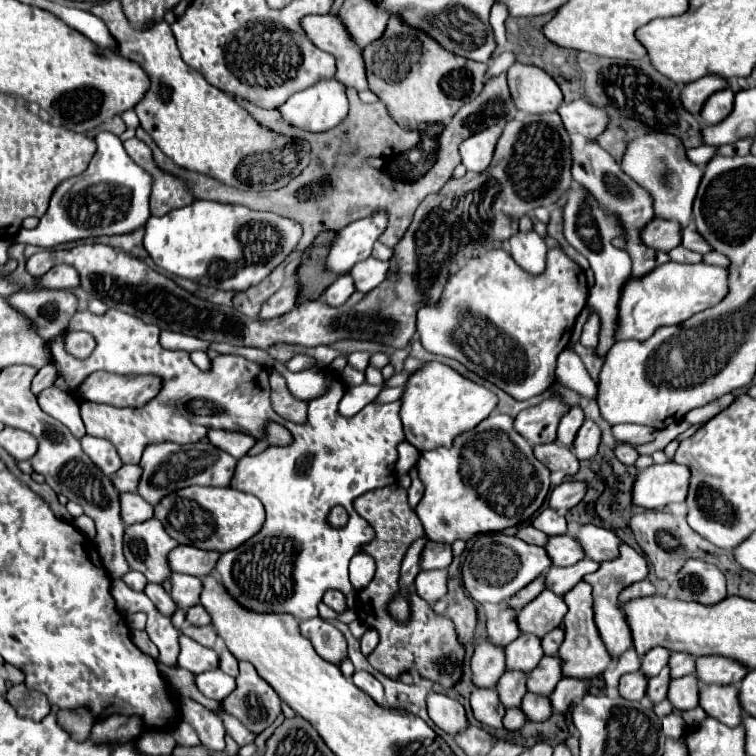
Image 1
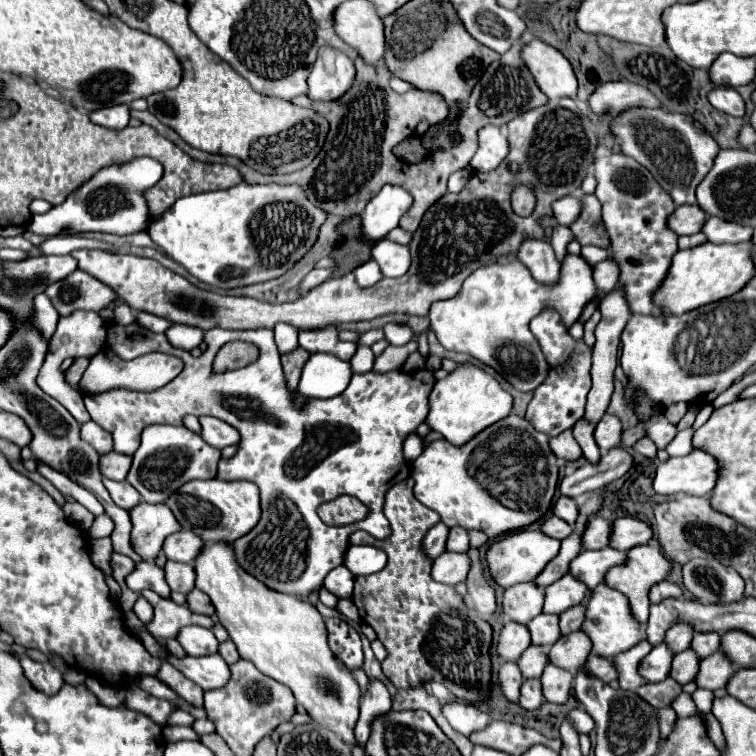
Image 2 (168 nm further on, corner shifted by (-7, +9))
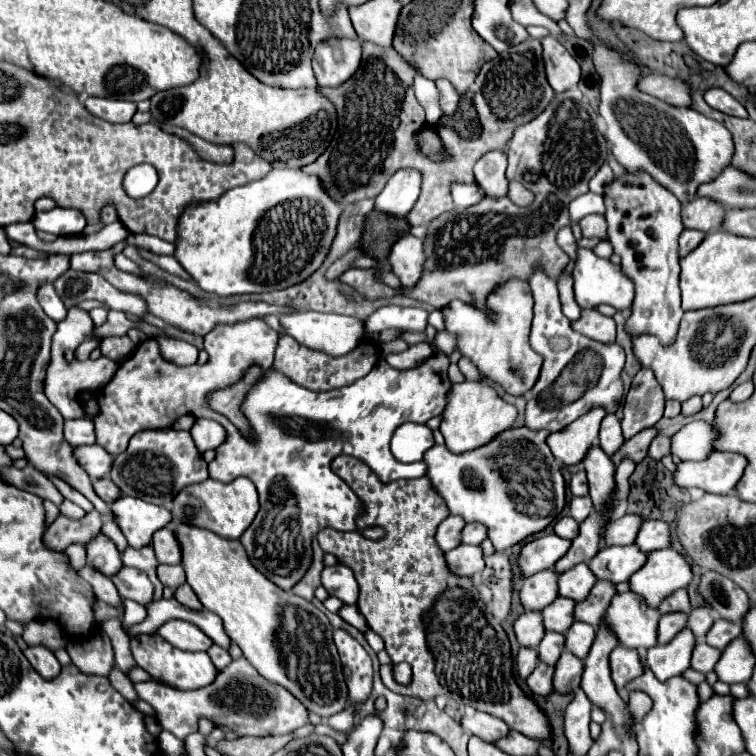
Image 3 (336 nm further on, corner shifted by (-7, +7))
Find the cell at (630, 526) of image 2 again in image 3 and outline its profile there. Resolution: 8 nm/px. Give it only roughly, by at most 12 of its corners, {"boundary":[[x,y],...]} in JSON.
{"boundary":[[646,521],[636,545],[646,553],[670,547],[670,525]]}

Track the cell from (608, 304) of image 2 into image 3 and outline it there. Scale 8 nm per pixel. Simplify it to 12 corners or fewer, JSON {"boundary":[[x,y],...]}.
{"boundary":[[596,407],[548,437],[554,457],[578,465],[598,441]]}

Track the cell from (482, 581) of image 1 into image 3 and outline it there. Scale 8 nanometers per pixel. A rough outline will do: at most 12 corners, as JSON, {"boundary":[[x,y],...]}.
{"boundary":[[532,539],[520,553],[522,575],[554,567],[570,539]]}

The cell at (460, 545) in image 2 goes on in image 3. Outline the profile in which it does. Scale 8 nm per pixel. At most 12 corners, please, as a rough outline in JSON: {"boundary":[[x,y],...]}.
{"boundary":[[468,523],[462,543],[480,545],[488,537],[482,523]]}

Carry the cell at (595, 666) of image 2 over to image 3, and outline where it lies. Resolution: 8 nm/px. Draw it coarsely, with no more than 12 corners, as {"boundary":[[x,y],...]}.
{"boundary":[[638,649],[612,651],[612,679],[618,689],[644,673]]}

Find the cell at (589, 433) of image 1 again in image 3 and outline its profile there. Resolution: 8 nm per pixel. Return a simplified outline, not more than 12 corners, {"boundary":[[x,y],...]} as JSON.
{"boundary":[[606,415],[600,447],[612,457],[624,443],[620,421]]}

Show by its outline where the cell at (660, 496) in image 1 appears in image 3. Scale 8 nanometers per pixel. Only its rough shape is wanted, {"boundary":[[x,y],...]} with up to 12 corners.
{"boundary":[[740,453],[682,461],[680,487],[734,493],[748,461]]}

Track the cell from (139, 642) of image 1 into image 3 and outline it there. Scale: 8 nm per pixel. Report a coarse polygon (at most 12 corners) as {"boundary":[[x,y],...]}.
{"boundary":[[244,657],[208,687],[136,683],[180,741],[200,717],[238,737],[292,733],[308,709]]}

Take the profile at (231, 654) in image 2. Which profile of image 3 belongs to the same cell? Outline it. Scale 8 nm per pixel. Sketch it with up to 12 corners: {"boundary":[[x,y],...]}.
{"boundary":[[212,645],[206,653],[210,655],[218,671],[232,661],[230,653],[222,647]]}

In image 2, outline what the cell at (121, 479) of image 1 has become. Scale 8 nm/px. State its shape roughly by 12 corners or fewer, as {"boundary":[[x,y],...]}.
{"boundary":[[122,453],[102,455],[104,477],[124,481],[132,457]]}

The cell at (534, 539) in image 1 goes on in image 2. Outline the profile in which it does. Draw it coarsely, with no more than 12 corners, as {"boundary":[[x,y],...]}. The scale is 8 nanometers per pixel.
{"boundary":[[548,517],[542,531],[554,539],[566,539],[572,527],[558,519]]}

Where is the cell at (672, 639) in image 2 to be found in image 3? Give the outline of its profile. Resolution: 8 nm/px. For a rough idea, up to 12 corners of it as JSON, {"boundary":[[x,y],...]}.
{"boundary":[[694,607],[688,627],[696,631],[696,639],[704,639],[714,619],[712,607]]}

